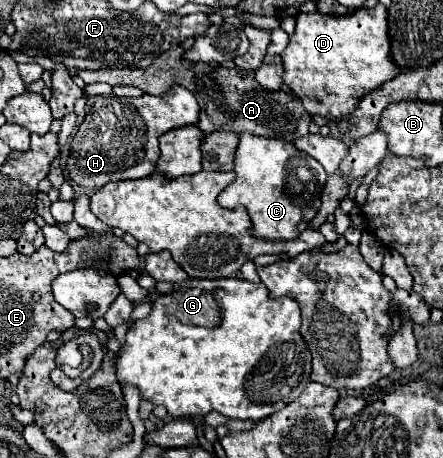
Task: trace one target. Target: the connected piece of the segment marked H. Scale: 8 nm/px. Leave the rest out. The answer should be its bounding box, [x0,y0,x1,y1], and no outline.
[66,86,200,188]

